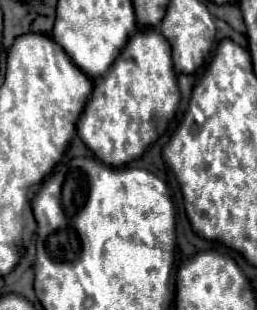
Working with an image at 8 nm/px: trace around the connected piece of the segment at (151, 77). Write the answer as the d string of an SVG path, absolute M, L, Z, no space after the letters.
M149 29L133 35L111 69L95 83L93 95L79 117L77 134L97 159L121 167L141 157L167 131L179 101L181 93L171 65L171 45L157 29Z

